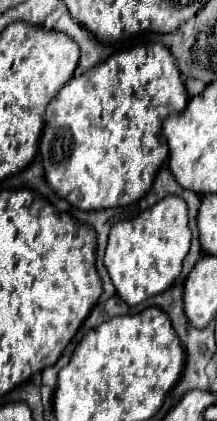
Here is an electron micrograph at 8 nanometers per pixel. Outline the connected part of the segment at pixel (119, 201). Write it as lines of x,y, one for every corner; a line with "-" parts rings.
141,44
131,50
113,54
89,72
73,76
59,94
49,102
45,114
45,128
39,144
39,154
49,186
79,210
103,210
129,206
143,198
153,178
168,157
168,146
163,143
161,124
171,114
183,112
187,106
187,90
181,80
171,52
161,44

